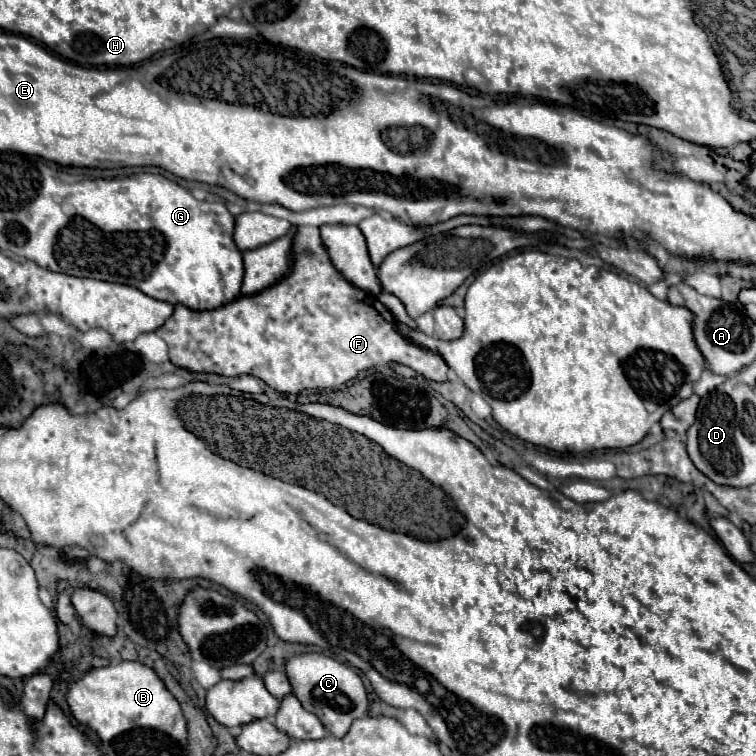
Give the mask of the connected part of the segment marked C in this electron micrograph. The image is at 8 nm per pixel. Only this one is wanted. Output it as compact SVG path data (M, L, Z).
M313 652L313 654L303 654L303 656L293 656L291 660L287 660L285 668L293 684L293 694L301 700L305 710L313 712L325 724L325 728L335 738L345 736L353 720L367 716L369 702L367 702L365 686L361 678L357 676L357 672L351 670L349 666L333 660L331 656Z

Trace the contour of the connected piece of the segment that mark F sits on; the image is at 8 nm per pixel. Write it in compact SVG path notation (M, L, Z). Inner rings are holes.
M297 226L293 236L291 272L271 288L255 296L241 296L235 302L215 310L195 312L179 304L175 306L173 316L167 318L165 324L155 330L155 334L165 338L169 344L169 360L177 366L189 368L193 372L215 372L223 376L251 374L261 378L277 392L289 394L315 388L337 388L355 378L357 372L387 362L401 362L411 366L415 372L433 382L445 382L449 372L449 366L441 354L409 342L399 332L395 316L371 292L361 290L345 280L345 276L333 266L321 242L319 228L315 226Z

